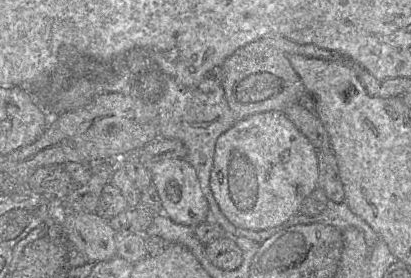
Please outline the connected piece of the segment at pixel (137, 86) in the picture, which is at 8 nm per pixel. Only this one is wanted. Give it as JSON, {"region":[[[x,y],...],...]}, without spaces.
{"region":[[[128,51],[123,54],[120,54],[116,56],[112,61],[107,63],[107,70],[100,70],[99,73],[96,73],[94,77],[84,77],[84,78],[89,78],[93,81],[95,85],[95,95],[109,94],[109,93],[122,94],[124,96],[131,97],[136,102],[136,104],[142,104],[142,106],[146,106],[147,108],[153,108],[156,111],[157,132],[159,135],[158,138],[179,139],[184,143],[187,149],[187,155],[185,160],[189,162],[196,170],[200,182],[201,190],[209,205],[210,218],[213,222],[221,226],[221,228],[226,233],[225,237],[232,237],[232,238],[243,237],[253,240],[259,244],[262,244],[263,242],[265,242],[267,239],[274,236],[278,232],[285,230],[293,225],[320,223],[324,225],[334,226],[338,228],[340,231],[344,231],[349,227],[354,227],[364,233],[365,242],[370,250],[370,257],[371,257],[371,252],[376,246],[376,243],[379,240],[379,236],[362,218],[354,214],[349,209],[346,202],[334,203],[332,201],[328,201],[326,209],[318,216],[309,217],[306,215],[297,214],[291,217],[283,224],[265,230],[249,230],[249,229],[238,228],[234,226],[225,217],[223,212],[220,210],[218,203],[216,202],[214,195],[212,193],[210,187],[210,178],[211,178],[211,170],[213,167],[214,153],[215,153],[215,146],[217,139],[219,138],[220,135],[222,135],[227,130],[232,128],[233,125],[237,122],[237,119],[235,118],[233,111],[230,109],[228,102],[225,98],[224,91],[221,87],[214,92],[203,93],[197,88],[188,88],[181,84],[178,84],[173,78],[171,78],[166,73],[162,72],[159,69],[159,67],[150,58],[140,54],[138,51]]]}

